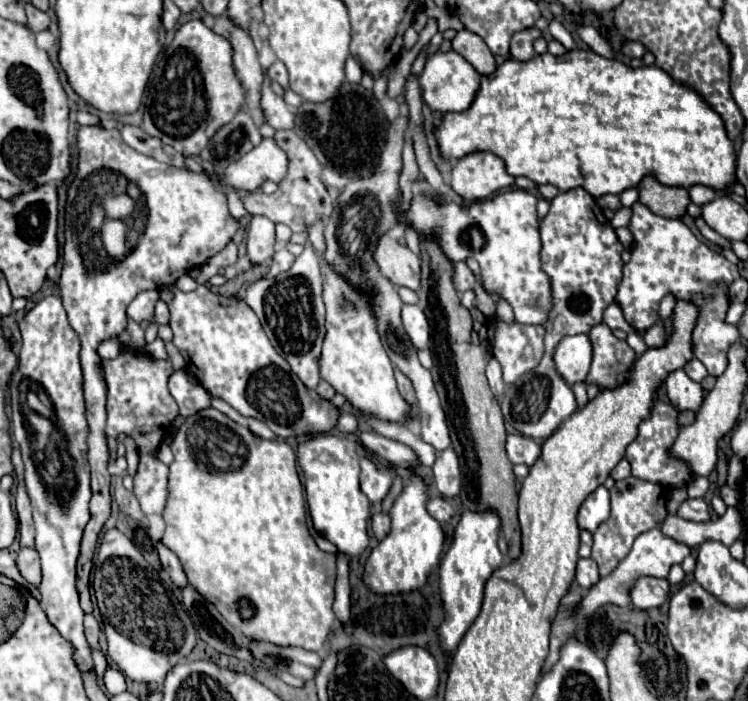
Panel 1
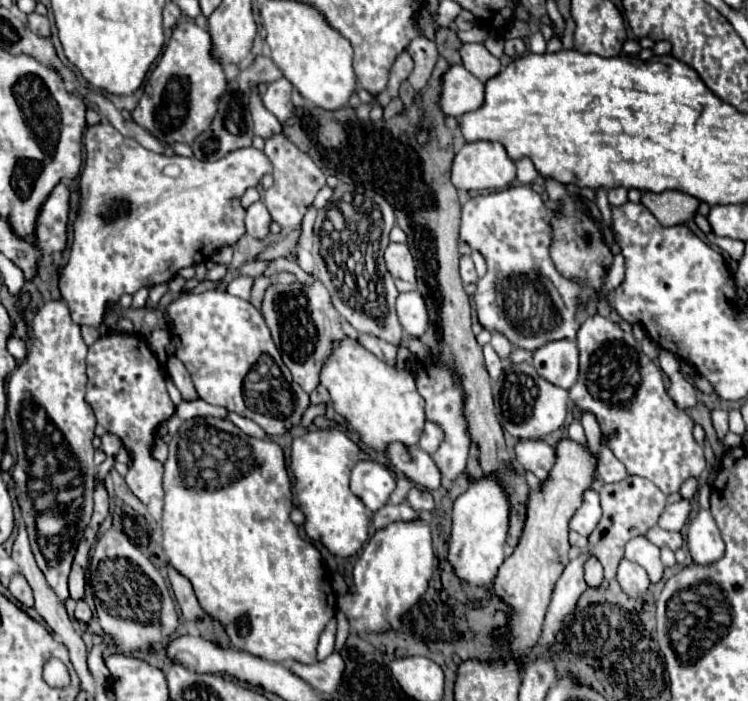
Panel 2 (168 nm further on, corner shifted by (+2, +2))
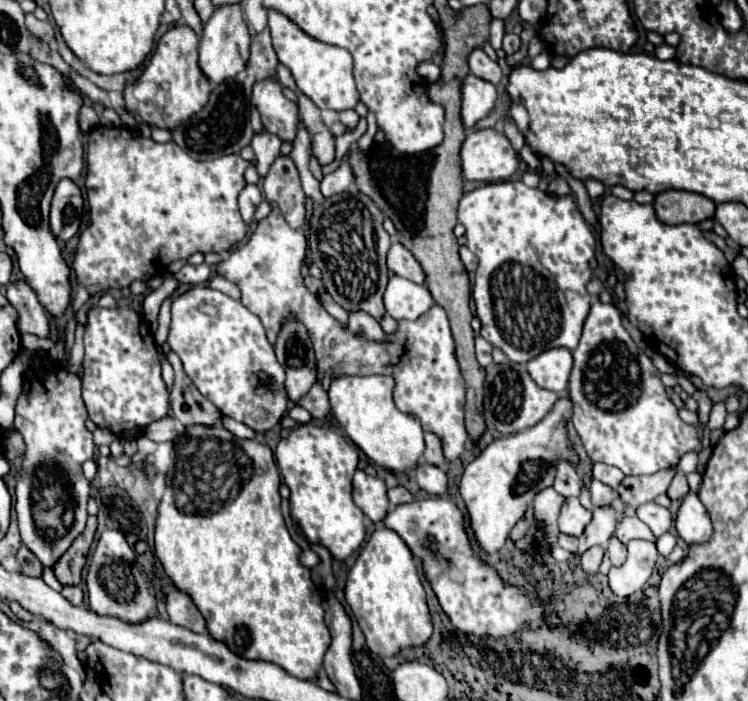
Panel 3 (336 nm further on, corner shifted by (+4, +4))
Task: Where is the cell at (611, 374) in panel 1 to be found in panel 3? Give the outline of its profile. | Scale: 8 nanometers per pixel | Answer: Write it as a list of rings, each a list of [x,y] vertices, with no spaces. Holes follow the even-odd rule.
[[[600,301],[592,303],[584,323],[582,339],[578,347],[572,351],[572,355],[574,369],[568,385],[568,399],[574,405],[572,423],[592,461],[614,465],[626,475],[652,475],[676,467],[682,455],[700,449],[700,437],[696,427],[686,425],[680,419],[676,405],[666,395],[658,369],[622,327],[620,311],[612,303],[608,305]]]

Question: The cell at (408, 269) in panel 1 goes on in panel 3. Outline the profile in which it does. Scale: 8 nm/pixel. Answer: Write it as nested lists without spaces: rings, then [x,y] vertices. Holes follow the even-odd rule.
[[[392,243],[390,251],[388,251],[388,269],[394,275],[400,275],[408,281],[414,283],[424,283],[424,271],[422,267],[416,263],[414,255],[402,245],[402,243]]]

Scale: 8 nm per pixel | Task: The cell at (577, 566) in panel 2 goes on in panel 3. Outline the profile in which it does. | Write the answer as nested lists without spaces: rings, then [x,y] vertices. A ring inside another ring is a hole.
[[[608,507],[594,509],[594,517],[592,517],[590,525],[584,529],[584,533],[580,535],[580,545],[578,545],[576,557],[572,561],[580,559],[592,545],[608,545],[614,531],[616,531],[616,515],[614,515],[614,511],[608,509]]]

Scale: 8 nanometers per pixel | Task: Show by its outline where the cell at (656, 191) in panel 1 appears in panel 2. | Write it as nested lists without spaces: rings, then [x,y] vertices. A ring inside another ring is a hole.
[[[682,191],[642,193],[642,205],[660,221],[660,225],[682,225],[694,219],[700,201]]]

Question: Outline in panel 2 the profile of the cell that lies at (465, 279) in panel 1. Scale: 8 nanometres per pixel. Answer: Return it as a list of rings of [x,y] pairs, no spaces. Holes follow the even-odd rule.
[[[462,255],[462,257],[460,257],[460,275],[462,275],[462,283],[464,283],[464,285],[474,283],[474,281],[478,279],[470,255]]]

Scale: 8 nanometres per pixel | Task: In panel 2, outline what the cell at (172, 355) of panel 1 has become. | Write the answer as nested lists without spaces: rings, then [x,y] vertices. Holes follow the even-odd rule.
[[[168,357],[168,363],[166,363],[166,371],[168,375],[172,377],[174,385],[178,387],[178,391],[182,393],[182,399],[184,401],[196,401],[198,399],[198,393],[190,381],[190,375],[186,371],[186,367],[182,365],[182,361],[178,361],[178,357]]]

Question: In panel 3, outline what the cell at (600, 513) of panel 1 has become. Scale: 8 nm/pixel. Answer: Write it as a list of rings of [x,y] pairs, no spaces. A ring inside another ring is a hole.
[[[578,497],[564,499],[564,505],[562,505],[562,511],[558,517],[558,527],[562,533],[580,537],[590,521],[592,521],[592,511],[582,507]]]

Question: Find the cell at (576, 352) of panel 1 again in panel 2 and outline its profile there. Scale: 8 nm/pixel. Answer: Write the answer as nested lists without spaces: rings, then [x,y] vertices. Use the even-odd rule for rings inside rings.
[[[560,339],[546,343],[534,353],[534,367],[540,377],[558,385],[562,389],[570,389],[578,379],[578,347],[576,341]]]

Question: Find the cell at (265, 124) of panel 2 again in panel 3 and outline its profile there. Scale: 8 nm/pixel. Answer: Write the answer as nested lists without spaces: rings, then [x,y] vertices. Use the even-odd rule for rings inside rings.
[[[262,131],[262,133],[256,133],[252,137],[252,143],[250,145],[252,145],[254,153],[256,153],[256,169],[258,169],[258,175],[260,177],[266,177],[272,159],[280,153],[282,139],[278,135],[274,135],[274,133]]]

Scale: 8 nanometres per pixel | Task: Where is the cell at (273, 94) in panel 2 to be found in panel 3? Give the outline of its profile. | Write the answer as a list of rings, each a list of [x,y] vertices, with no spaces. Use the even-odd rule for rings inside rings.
[[[266,79],[256,83],[252,91],[252,105],[258,107],[262,123],[268,131],[280,135],[282,141],[292,141],[296,135],[298,107],[284,97],[282,85],[278,81]]]

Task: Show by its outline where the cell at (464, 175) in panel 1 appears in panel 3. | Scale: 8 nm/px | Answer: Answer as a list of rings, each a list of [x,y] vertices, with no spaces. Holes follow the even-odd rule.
[[[482,129],[462,143],[462,177],[466,181],[506,181],[518,169],[518,157],[504,133]]]

